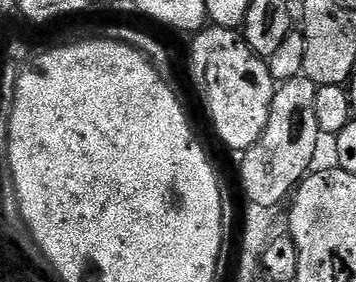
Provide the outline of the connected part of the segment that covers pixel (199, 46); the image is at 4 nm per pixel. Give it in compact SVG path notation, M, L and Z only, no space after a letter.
M206 27L192 34L189 45L189 73L201 88L201 101L217 137L229 149L250 149L267 127L275 82L268 64L251 51L236 29Z

